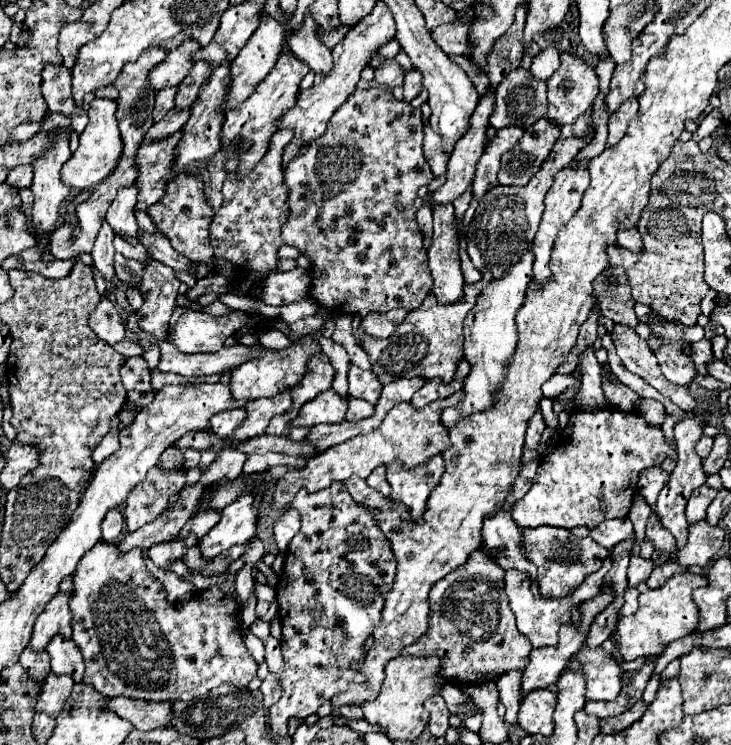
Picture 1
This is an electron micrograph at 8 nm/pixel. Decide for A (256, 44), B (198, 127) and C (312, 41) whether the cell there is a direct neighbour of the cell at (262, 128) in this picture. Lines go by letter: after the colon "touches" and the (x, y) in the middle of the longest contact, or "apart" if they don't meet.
A: touches (257, 85)
B: touches (221, 129)
C: touches (300, 59)

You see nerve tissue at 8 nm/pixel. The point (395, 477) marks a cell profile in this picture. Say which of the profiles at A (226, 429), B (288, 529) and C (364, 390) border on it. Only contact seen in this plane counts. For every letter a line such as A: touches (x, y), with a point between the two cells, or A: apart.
A: apart
B: apart
C: apart

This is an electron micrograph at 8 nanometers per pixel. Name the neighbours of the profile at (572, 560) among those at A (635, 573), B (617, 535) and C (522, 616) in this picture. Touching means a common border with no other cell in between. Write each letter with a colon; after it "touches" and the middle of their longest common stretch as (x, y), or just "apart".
A: apart
B: touches (597, 542)
C: touches (581, 582)

